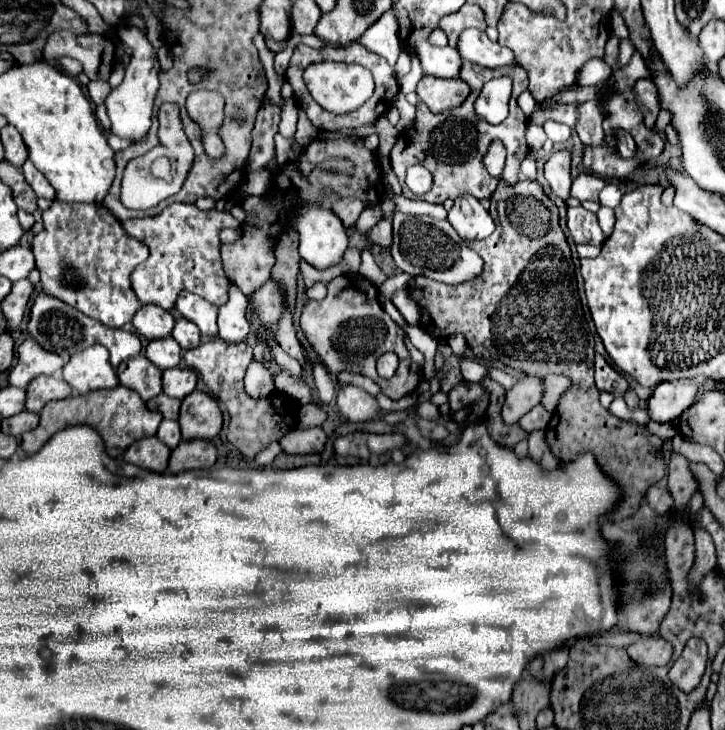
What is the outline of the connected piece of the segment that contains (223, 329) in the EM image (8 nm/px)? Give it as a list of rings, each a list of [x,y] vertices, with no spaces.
[[[231,286],[231,300],[219,308],[219,336],[227,342],[243,342],[249,334],[249,322],[245,318],[245,310],[249,306],[249,300],[243,296],[243,292],[237,286]]]

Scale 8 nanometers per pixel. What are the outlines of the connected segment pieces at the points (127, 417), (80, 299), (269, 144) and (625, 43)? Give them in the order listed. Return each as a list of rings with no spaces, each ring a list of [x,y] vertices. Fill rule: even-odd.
[[[115,386],[111,390],[95,390],[89,392],[85,396],[69,396],[63,400],[55,400],[45,404],[45,408],[41,410],[41,422],[35,430],[23,434],[21,438],[21,448],[27,456],[39,452],[43,448],[43,444],[59,430],[67,428],[67,426],[75,426],[75,424],[89,424],[93,426],[103,442],[105,442],[105,452],[111,458],[121,458],[125,448],[131,446],[135,440],[141,440],[145,436],[155,436],[159,424],[161,424],[163,416],[159,410],[149,410],[145,406],[145,402],[131,390],[125,386]]]
[[[53,200],[51,208],[43,212],[43,226],[43,232],[33,240],[33,254],[37,270],[41,272],[41,290],[109,328],[121,328],[131,322],[141,302],[131,288],[129,276],[149,258],[149,248],[129,238],[121,222],[107,212],[103,204]]]
[[[263,100],[253,128],[253,146],[247,160],[247,172],[265,168],[267,162],[273,158],[274,136],[278,132],[280,113],[279,107],[272,105],[268,100]]]
[[[625,38],[625,40],[621,40],[621,46],[619,46],[619,50],[621,50],[621,56],[619,56],[619,64],[627,64],[627,62],[631,60],[633,52],[635,52],[635,46],[633,46],[631,38]]]

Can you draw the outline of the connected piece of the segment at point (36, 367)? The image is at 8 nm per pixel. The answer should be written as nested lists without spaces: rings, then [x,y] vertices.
[[[25,338],[17,348],[17,354],[19,360],[9,374],[9,384],[17,388],[25,388],[35,376],[51,376],[63,368],[63,358],[43,350],[33,338]]]

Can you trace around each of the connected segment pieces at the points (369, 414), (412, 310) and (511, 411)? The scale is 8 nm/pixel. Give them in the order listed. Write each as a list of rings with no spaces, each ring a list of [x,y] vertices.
[[[347,384],[343,388],[339,388],[337,392],[337,406],[339,412],[343,414],[343,418],[347,418],[349,422],[369,422],[369,420],[377,420],[379,412],[377,412],[377,402],[373,396],[367,396],[365,390]]]
[[[399,290],[391,298],[393,298],[393,304],[397,306],[397,310],[403,314],[403,318],[409,324],[419,324],[419,316],[421,316],[419,304],[411,298],[411,294],[407,290]]]
[[[525,376],[521,378],[505,396],[503,404],[503,420],[507,424],[519,422],[523,414],[527,414],[533,406],[537,406],[543,398],[543,380],[537,376]]]

